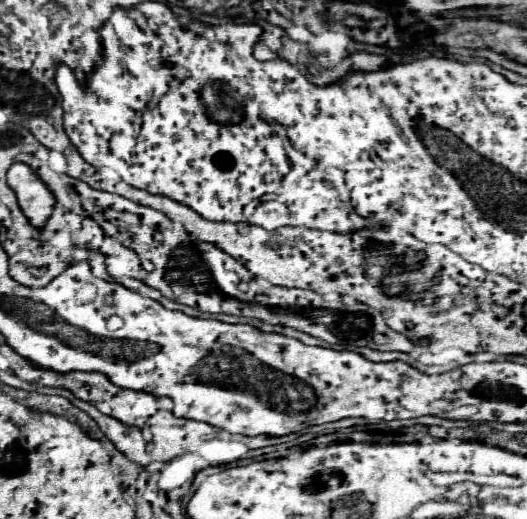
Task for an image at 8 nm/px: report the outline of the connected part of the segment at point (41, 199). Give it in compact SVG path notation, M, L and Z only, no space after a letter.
M14 161L4 175L4 185L26 221L34 227L42 227L54 209L54 197L44 183L40 183L26 165Z

